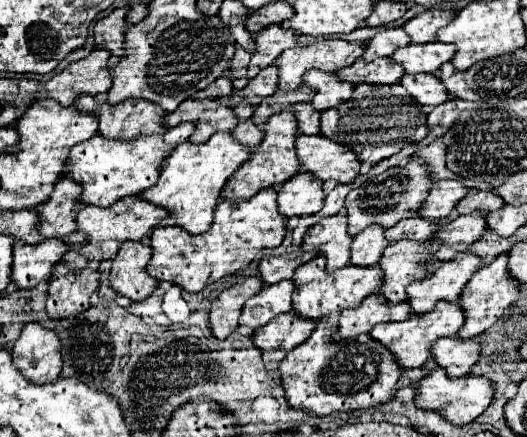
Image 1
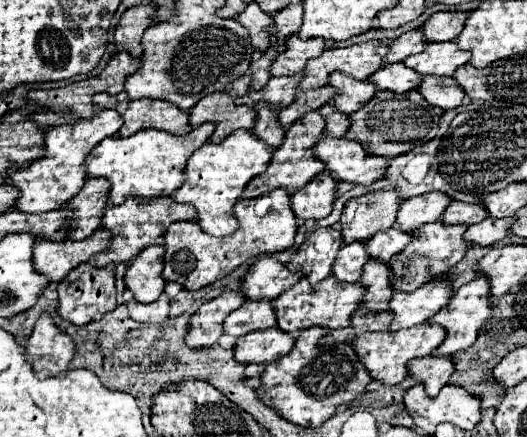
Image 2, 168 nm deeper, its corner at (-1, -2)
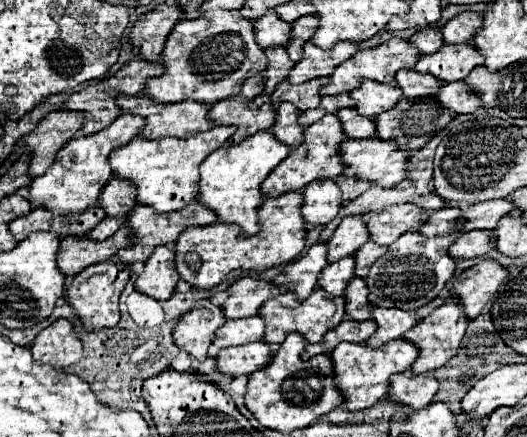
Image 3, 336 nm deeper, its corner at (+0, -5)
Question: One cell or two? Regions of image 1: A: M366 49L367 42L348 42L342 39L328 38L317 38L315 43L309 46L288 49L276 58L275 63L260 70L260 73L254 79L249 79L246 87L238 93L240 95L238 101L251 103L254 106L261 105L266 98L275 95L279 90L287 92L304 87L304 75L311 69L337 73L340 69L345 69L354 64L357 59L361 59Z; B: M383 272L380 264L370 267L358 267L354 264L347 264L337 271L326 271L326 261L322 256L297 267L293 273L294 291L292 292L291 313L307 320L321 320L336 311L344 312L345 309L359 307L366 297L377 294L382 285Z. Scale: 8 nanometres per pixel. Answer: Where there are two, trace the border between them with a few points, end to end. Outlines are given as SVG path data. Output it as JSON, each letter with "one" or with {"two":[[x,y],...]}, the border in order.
{"A":{"two":[[273,63],[278,70],[277,86],[279,89]]},"B":"one"}

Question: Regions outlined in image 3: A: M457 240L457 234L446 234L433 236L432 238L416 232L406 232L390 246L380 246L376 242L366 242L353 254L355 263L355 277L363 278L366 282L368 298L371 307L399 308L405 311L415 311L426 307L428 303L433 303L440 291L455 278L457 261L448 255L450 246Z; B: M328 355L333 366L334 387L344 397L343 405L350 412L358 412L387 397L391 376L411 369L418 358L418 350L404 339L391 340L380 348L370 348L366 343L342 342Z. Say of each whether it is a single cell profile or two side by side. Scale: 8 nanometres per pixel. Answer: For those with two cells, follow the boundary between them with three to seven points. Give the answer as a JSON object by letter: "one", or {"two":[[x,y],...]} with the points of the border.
{"A":{"two":[[387,247],[387,250],[369,267],[366,278]]},"B":"one"}

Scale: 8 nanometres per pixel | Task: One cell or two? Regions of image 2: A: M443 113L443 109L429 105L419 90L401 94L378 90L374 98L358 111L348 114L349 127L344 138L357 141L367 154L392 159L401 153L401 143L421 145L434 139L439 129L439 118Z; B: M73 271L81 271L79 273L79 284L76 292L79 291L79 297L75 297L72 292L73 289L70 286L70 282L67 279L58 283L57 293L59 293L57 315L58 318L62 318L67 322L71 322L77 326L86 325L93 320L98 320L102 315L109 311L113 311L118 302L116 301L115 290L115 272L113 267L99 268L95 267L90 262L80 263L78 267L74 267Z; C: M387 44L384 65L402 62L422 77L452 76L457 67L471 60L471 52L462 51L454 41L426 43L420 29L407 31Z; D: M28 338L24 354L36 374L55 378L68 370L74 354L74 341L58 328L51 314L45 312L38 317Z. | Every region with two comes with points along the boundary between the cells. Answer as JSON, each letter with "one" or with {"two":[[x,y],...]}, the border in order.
{"A":"one","B":"one","C":{"two":[[426,43],[425,48],[420,52],[410,54],[401,61]]},"D":"one"}

